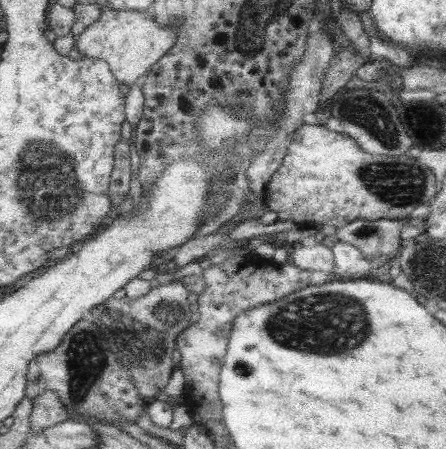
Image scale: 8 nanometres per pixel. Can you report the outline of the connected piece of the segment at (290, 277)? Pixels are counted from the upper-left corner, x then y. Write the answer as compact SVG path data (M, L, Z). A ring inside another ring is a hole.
M251 258L238 272L226 275L220 267L203 265L203 282L197 291L196 317L190 328L178 337L178 350L182 354L182 370L193 385L188 389L186 404L199 416L199 424L205 426L211 420L223 422L223 404L219 396L219 378L224 364L233 324L238 315L258 305L274 303L309 285L311 272L298 269L290 262L280 266L270 260Z

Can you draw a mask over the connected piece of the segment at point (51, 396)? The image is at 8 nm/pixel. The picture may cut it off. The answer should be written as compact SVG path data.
M45 390L45 394L35 401L33 430L52 428L70 418L67 406L55 390Z

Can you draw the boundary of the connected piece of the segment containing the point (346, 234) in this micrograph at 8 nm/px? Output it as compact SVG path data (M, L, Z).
M384 217L373 221L354 220L346 224L346 226L337 228L335 236L338 237L338 241L360 249L368 261L374 261L374 259L378 259L378 255L384 255L386 259L390 259L390 262L394 262L402 246L405 244L400 238L400 231L402 231L402 227L405 223L408 223L408 218L389 219Z

